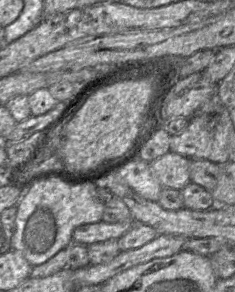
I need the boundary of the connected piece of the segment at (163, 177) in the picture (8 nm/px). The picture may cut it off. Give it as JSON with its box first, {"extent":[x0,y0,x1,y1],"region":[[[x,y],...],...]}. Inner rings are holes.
{"extent":[150,151,190,190],"region":[[[169,151],[152,161],[150,169],[164,188],[182,190],[190,183],[190,159]]]}

